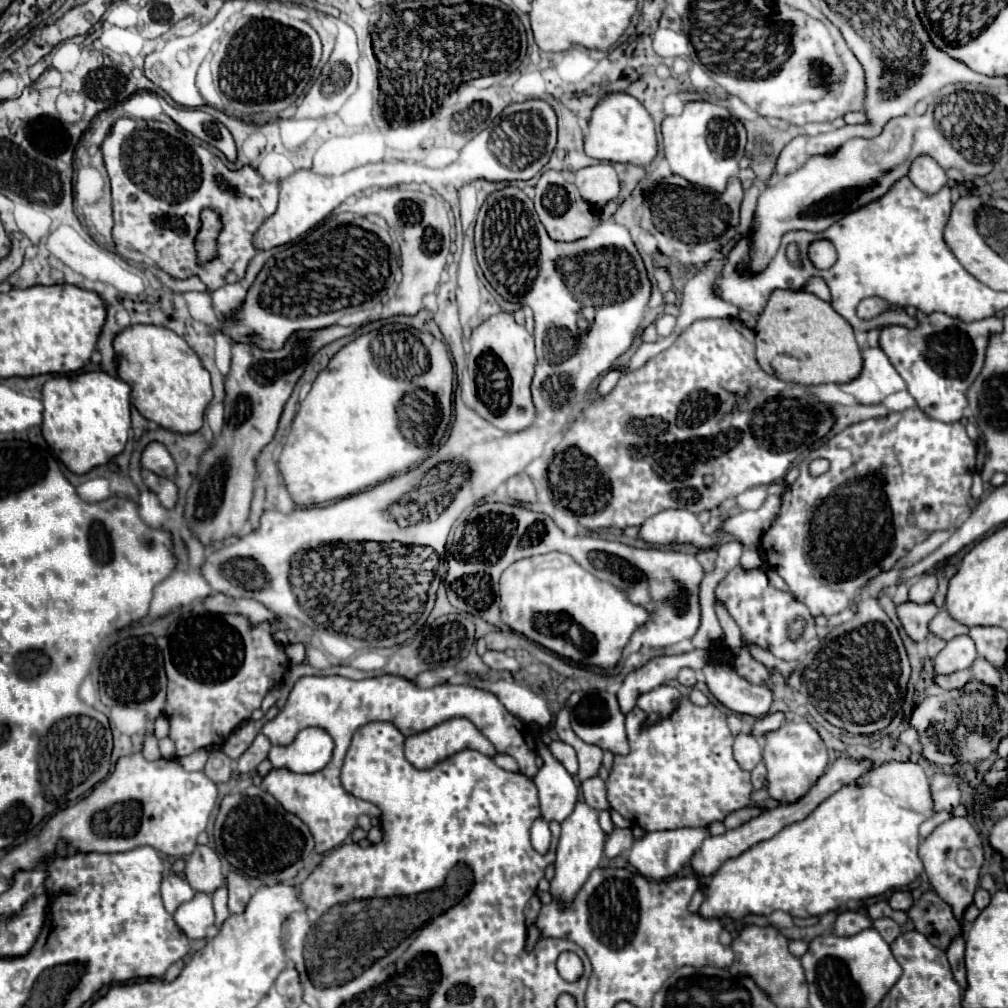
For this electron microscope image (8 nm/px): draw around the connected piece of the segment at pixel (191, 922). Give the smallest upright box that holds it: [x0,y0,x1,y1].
[172,894,214,938]

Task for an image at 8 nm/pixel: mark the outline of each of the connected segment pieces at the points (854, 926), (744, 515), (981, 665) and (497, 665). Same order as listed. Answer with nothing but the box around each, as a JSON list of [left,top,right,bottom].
[[834,912,872,936],[720,496,780,546],[972,658,1000,686],[482,650,520,672]]

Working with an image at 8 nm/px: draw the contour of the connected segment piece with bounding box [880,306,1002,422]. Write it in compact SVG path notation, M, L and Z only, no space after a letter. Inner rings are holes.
M914 306L908 308L908 314L918 320L918 326L912 330L904 326L880 328L880 348L890 358L896 372L904 378L908 392L930 418L956 422L962 418L968 404L964 392L982 370L988 338L990 334L1002 330L1002 320L998 316L990 316L978 322L964 322L944 312L926 314Z

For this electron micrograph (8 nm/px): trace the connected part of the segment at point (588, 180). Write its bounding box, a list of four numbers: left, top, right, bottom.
[574,162,620,206]

